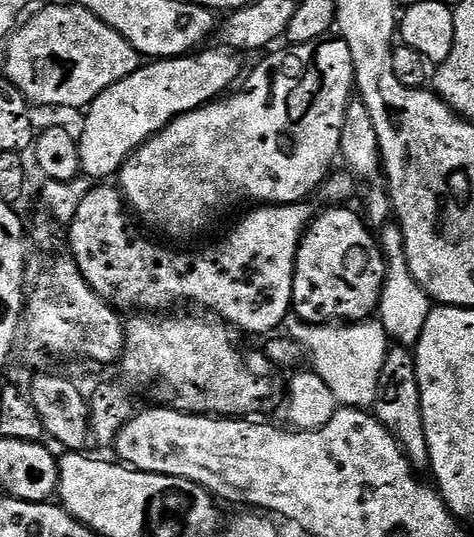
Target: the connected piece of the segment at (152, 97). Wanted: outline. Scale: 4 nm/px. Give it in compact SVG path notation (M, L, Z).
M217 49L218 51L199 50L197 53L179 55L177 59L155 59L139 66L136 73L124 77L124 81L116 81L88 108L90 116L82 127L82 135L77 136L78 152L82 162L81 174L94 181L106 181L109 175L117 176L126 164L126 160L134 154L138 148L143 147L153 135L159 135L173 119L187 115L198 107L204 107L207 103L213 103L219 97L225 96L235 86L234 82L241 80L244 75L242 63L237 54L229 49Z

